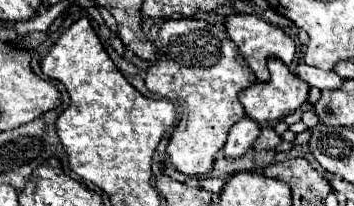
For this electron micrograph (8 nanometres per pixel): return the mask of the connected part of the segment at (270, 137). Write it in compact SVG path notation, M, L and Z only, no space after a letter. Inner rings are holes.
M263 128L263 132L259 134L259 138L255 140L253 148L255 148L255 150L273 150L273 148L277 148L281 142L283 142L281 136L279 136L273 128Z

